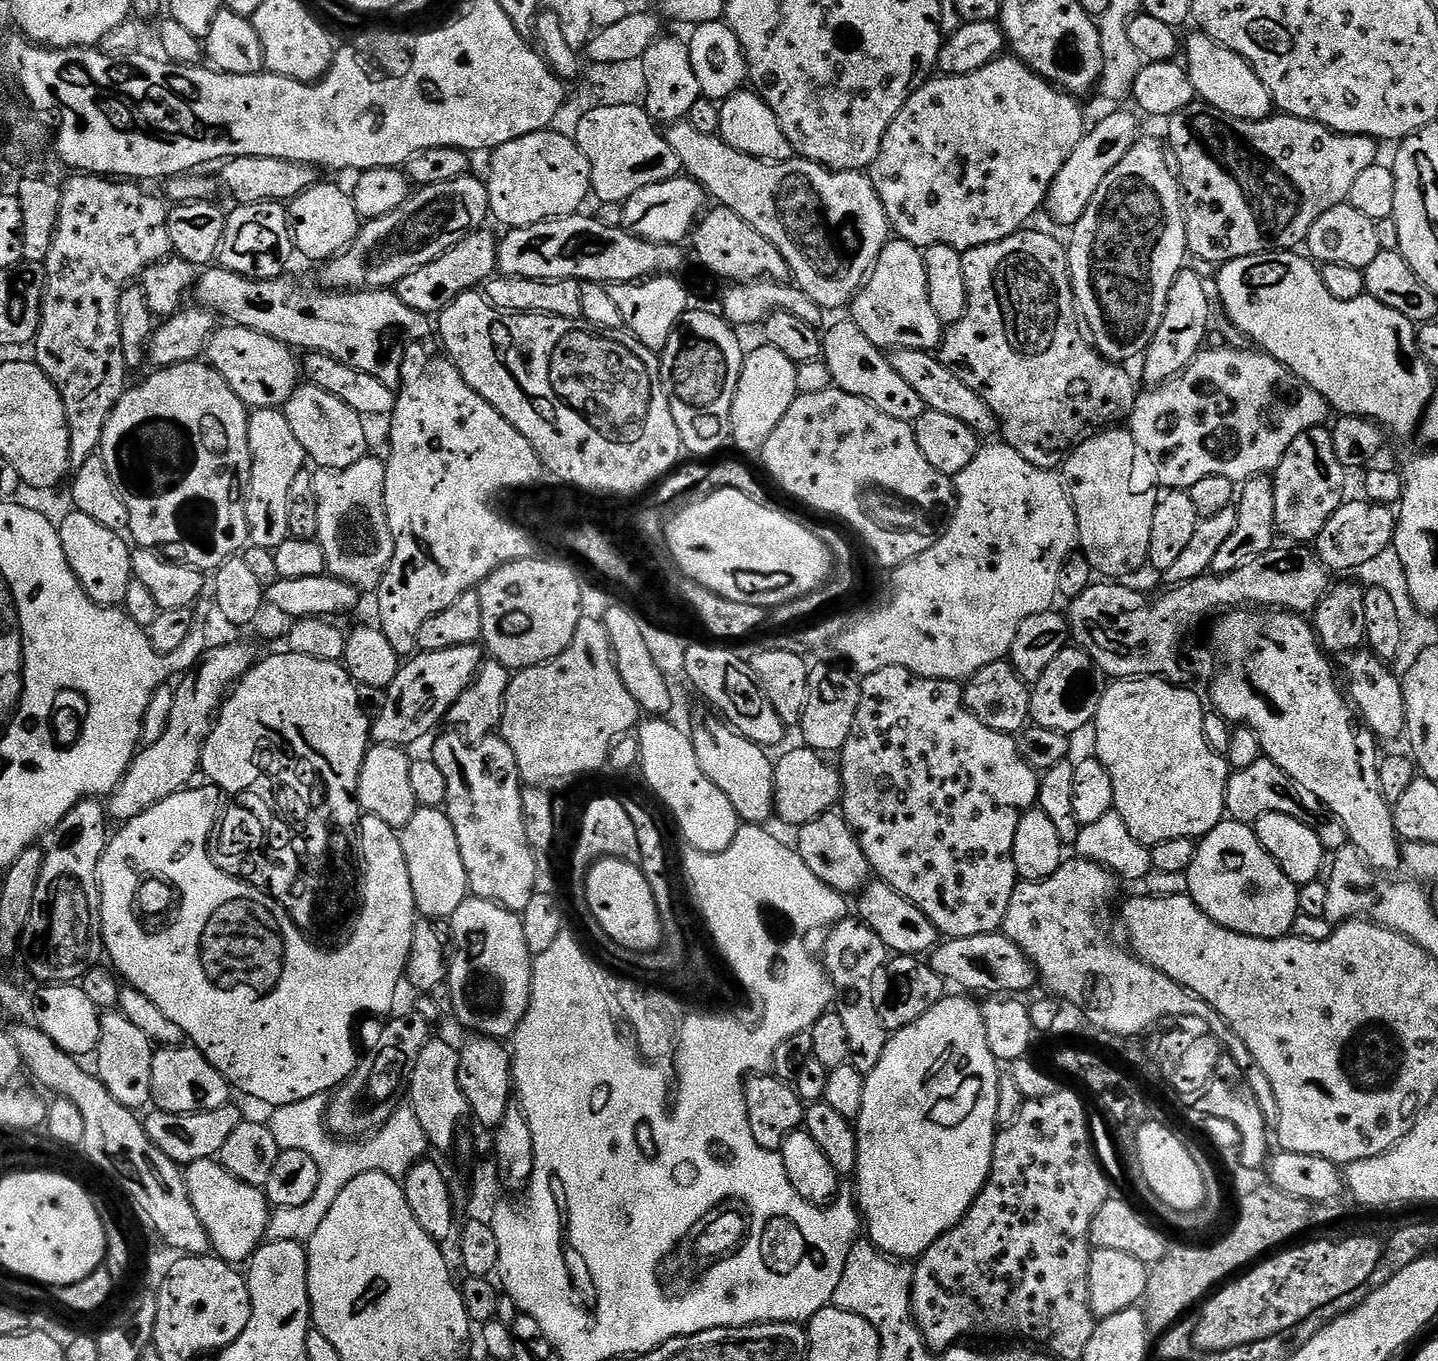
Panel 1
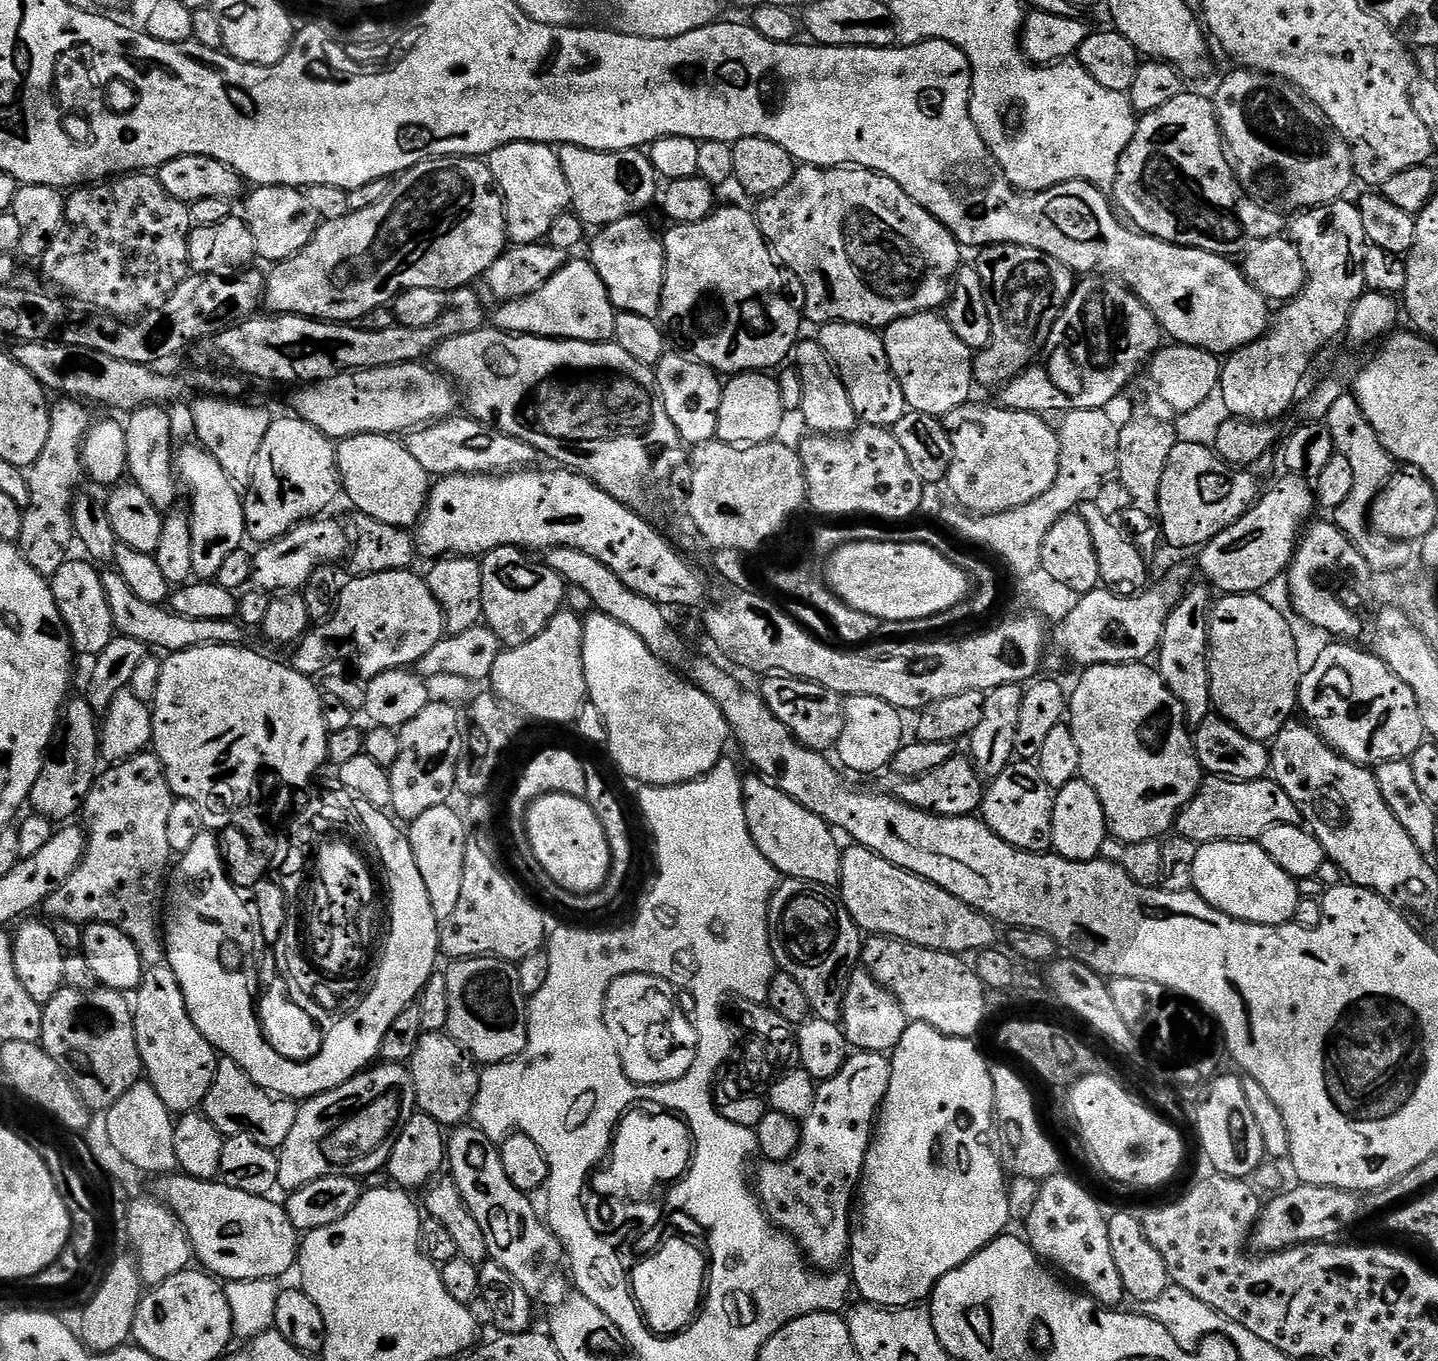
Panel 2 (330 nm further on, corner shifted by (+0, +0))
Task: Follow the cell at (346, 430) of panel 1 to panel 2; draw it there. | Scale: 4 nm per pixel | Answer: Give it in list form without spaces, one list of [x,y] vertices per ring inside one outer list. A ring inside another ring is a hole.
[[[358,434],[336,444],[343,495],[361,516],[369,516],[386,526],[412,530],[420,523],[428,504],[430,477],[410,455],[407,443],[391,436]]]

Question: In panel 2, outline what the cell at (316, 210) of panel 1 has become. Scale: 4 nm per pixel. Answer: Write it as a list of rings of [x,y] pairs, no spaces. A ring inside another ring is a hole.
[[[256,186],[251,189],[252,197],[244,204],[242,219],[248,224],[250,234],[254,234],[257,257],[262,261],[279,262],[296,256],[314,238],[318,221],[314,206],[310,206],[307,191],[298,188],[278,186]]]

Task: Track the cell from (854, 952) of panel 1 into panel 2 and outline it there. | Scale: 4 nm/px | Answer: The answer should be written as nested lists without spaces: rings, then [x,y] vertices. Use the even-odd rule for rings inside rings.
[[[781,879],[768,904],[768,937],[779,971],[790,974],[802,986],[813,1013],[826,1022],[840,1024],[848,979],[862,960],[862,933],[843,903],[819,884]]]

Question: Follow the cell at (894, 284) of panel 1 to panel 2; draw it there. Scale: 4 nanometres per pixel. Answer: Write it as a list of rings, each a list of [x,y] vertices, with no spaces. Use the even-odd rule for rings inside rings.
[[[915,312],[889,324],[882,335],[886,358],[902,386],[902,394],[906,394],[911,411],[942,418],[950,414],[950,410],[958,410],[958,406],[969,403],[971,396],[968,395],[974,389],[974,352],[954,334],[943,315]]]

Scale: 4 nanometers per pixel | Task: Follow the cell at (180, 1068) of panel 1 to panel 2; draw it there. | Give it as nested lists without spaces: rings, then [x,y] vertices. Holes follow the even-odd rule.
[[[167,963],[153,968],[145,967],[144,977],[134,993],[133,1028],[136,1031],[137,1048],[140,1051],[143,1071],[146,1080],[157,1091],[158,1097],[172,1114],[192,1114],[203,1105],[206,1094],[214,1082],[218,1053],[206,1038],[194,1026],[190,1014],[186,1010],[186,998],[182,994],[182,986]]]

